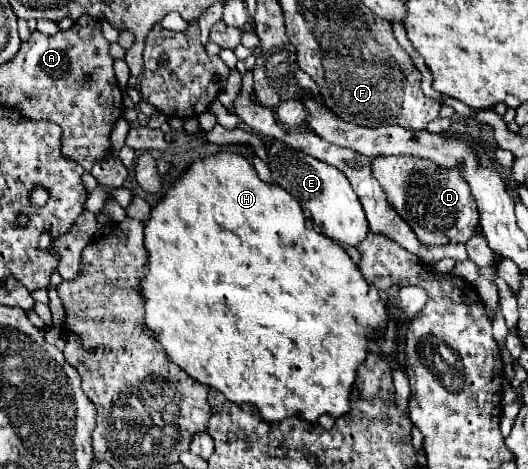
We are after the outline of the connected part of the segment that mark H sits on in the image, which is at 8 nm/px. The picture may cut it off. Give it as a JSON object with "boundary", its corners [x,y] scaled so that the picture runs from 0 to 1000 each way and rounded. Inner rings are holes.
{"boundary":[[[420,320],[405,333],[371,337],[348,362],[348,371],[322,392],[318,409],[288,443],[284,465],[273,473],[273,529],[280,537],[277,580],[265,601],[265,627],[273,640],[273,687],[284,704],[292,704],[295,721],[330,776],[337,776],[375,814],[417,832],[436,857],[481,861],[504,900],[527,900],[557,883],[568,883],[583,900],[598,900],[606,883],[629,883],[633,891],[640,891],[663,874],[659,840],[674,806],[674,789],[693,763],[697,725],[712,716],[716,699],[735,691],[731,640],[720,635],[708,610],[693,606],[678,567],[644,525],[636,525],[621,503],[610,503],[595,486],[580,482],[572,439],[527,392],[496,388],[481,354],[462,333]]]}

